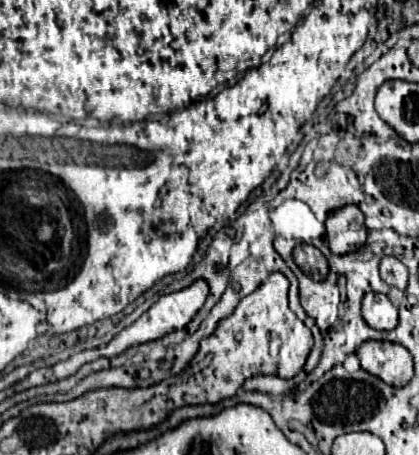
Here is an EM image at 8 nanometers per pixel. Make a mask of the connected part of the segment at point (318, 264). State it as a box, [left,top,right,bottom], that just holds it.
[293,244,329,282]

